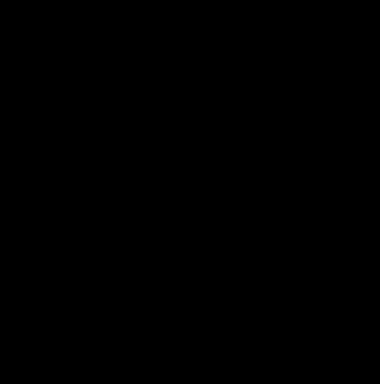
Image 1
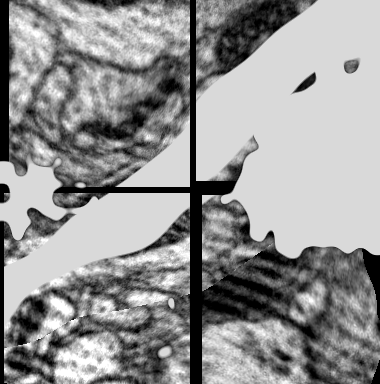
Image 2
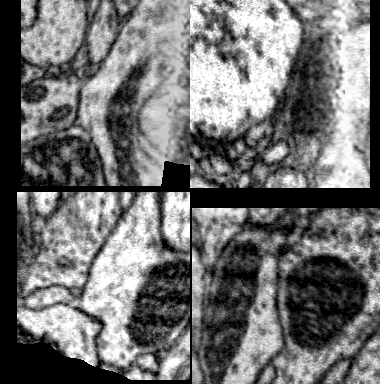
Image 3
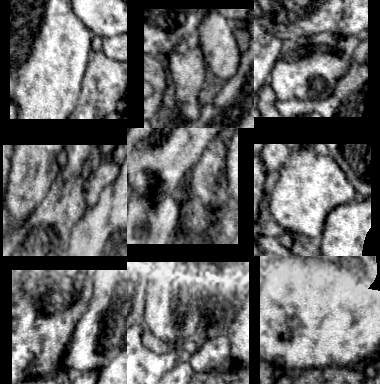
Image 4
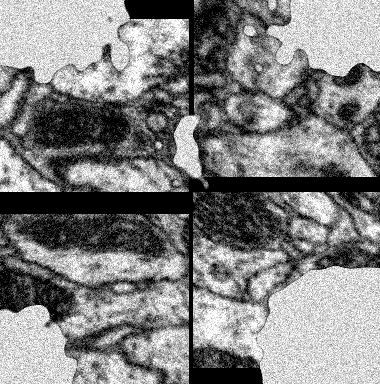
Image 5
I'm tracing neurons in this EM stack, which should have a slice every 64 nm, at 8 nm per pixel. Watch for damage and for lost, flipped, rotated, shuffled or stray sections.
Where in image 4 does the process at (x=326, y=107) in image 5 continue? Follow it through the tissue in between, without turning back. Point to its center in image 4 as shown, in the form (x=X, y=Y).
(x=308, y=67)

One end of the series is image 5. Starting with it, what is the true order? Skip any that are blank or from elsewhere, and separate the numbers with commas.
5, 3, 4, 2

